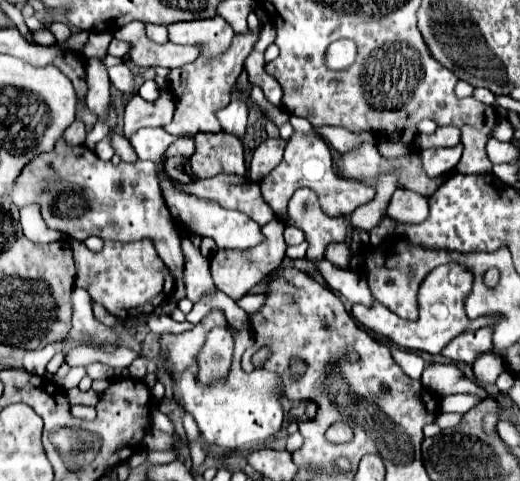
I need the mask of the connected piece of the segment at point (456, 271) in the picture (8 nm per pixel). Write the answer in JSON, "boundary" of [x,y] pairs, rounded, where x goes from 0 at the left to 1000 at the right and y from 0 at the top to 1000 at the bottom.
{"boundary":[[[860,547],[844,551],[825,568],[825,576],[810,593],[806,609],[806,663],[802,667],[779,667],[740,642],[740,634],[717,634],[717,642],[706,642],[698,634],[679,634],[675,655],[717,696],[740,701],[756,709],[760,717],[790,730],[821,730],[821,734],[848,734],[848,726],[871,709],[879,696],[898,692],[898,688],[915,688],[927,680],[946,678],[958,665],[958,655],[937,655],[915,665],[906,665],[894,655],[894,622],[906,605],[910,593],[910,568],[894,559],[883,547]]]}

